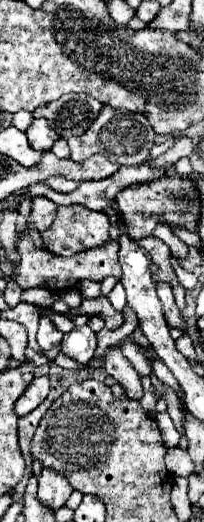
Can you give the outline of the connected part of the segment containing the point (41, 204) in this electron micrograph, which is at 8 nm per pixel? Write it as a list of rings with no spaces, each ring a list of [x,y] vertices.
[[[40,196],[40,198],[36,198],[34,202],[32,202],[32,212],[30,212],[30,222],[42,232],[42,230],[46,230],[48,226],[50,226],[50,222],[54,222],[54,218],[56,218],[56,204],[54,202],[50,202],[48,198],[44,198],[44,196]]]

